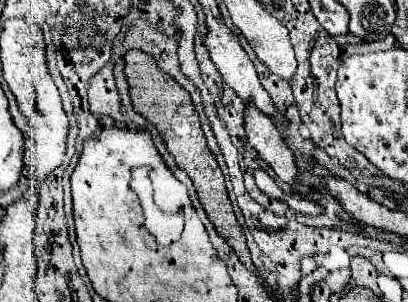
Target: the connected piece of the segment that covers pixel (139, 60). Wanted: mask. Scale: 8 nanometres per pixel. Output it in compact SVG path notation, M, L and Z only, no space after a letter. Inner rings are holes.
M127 51L127 55L125 55L125 75L127 75L127 81L129 81L133 107L149 123L153 123L157 127L163 141L167 143L169 153L175 157L177 165L189 173L189 177L191 177L191 181L197 189L199 201L201 201L209 221L213 223L215 231L235 249L241 263L249 271L257 273L257 269L251 261L249 249L247 249L247 239L241 231L241 225L235 219L235 213L233 213L233 207L231 207L231 201L229 201L229 195L227 195L227 189L225 189L225 179L223 179L221 167L219 167L215 155L207 147L207 139L201 131L201 121L199 121L199 115L195 113L189 91L183 89L179 83L175 83L173 77L163 73L161 67L157 67L155 59L151 55L145 55L143 51Z

